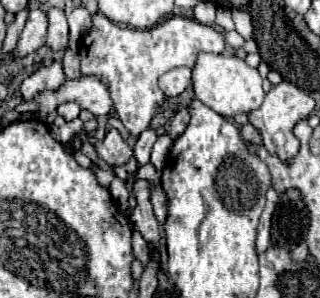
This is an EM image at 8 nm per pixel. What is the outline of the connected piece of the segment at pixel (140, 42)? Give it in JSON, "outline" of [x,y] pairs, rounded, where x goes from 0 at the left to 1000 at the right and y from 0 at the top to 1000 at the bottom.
{"outline":[[[288,57],[288,97],[281,111],[263,124],[256,158],[250,158],[250,211],[256,211],[256,245],[263,252],[294,252],[313,258],[319,279],[338,292],[338,305],[356,326],[356,359],[363,379],[381,406],[381,419],[394,426],[394,440],[413,460],[431,460],[444,440],[456,440],[469,426],[469,406],[481,399],[481,386],[500,372],[506,346],[513,346],[513,312],[494,292],[494,258],[544,225],[600,225],[606,218],[606,191],[625,171],[650,171],[650,178],[694,178],[700,164],[700,117],[681,111],[669,91],[656,84],[631,84],[606,64],[588,57],[531,57],[513,77],[475,91],[475,97],[400,97],[400,91],[369,91],[363,77],[350,77],[331,57]]]}

